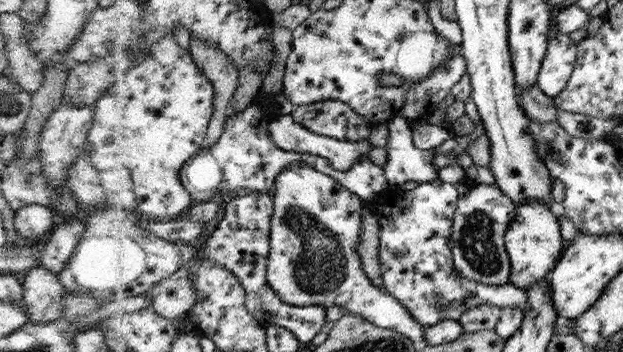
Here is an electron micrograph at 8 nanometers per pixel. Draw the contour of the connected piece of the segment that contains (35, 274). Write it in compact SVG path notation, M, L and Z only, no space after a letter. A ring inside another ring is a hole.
M36 265L23 280L23 301L27 305L27 320L31 323L51 323L63 317L63 289L59 275L43 265Z

